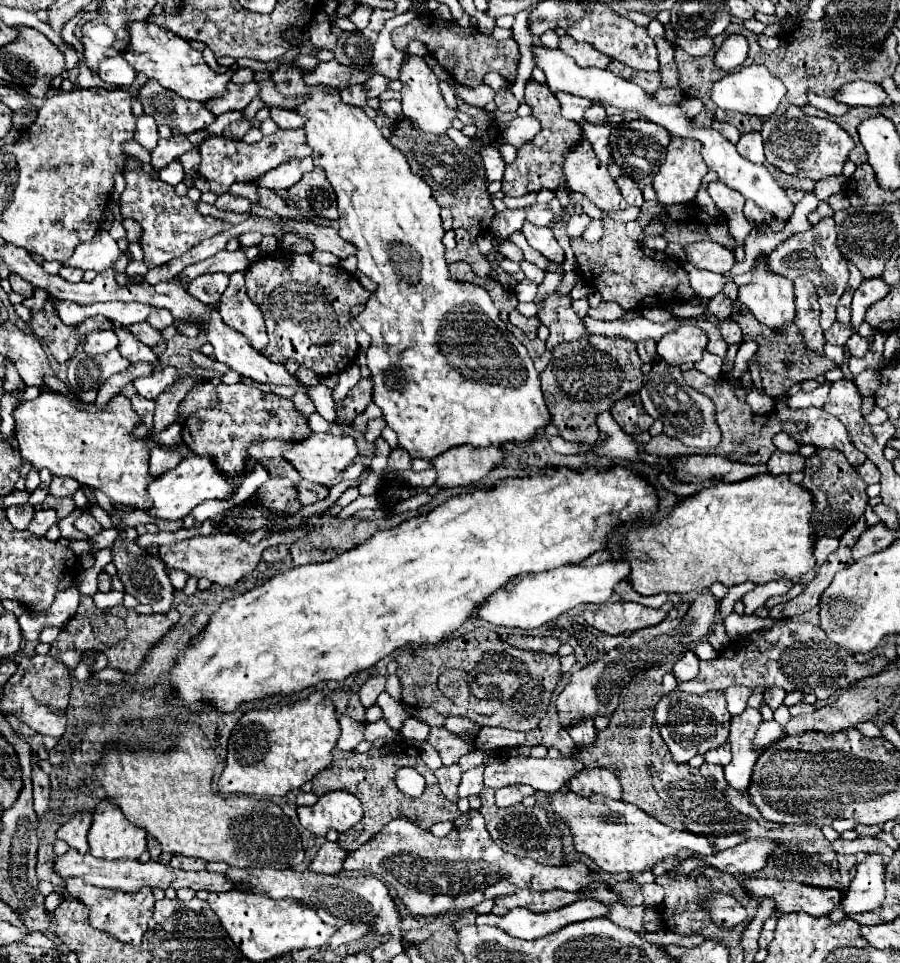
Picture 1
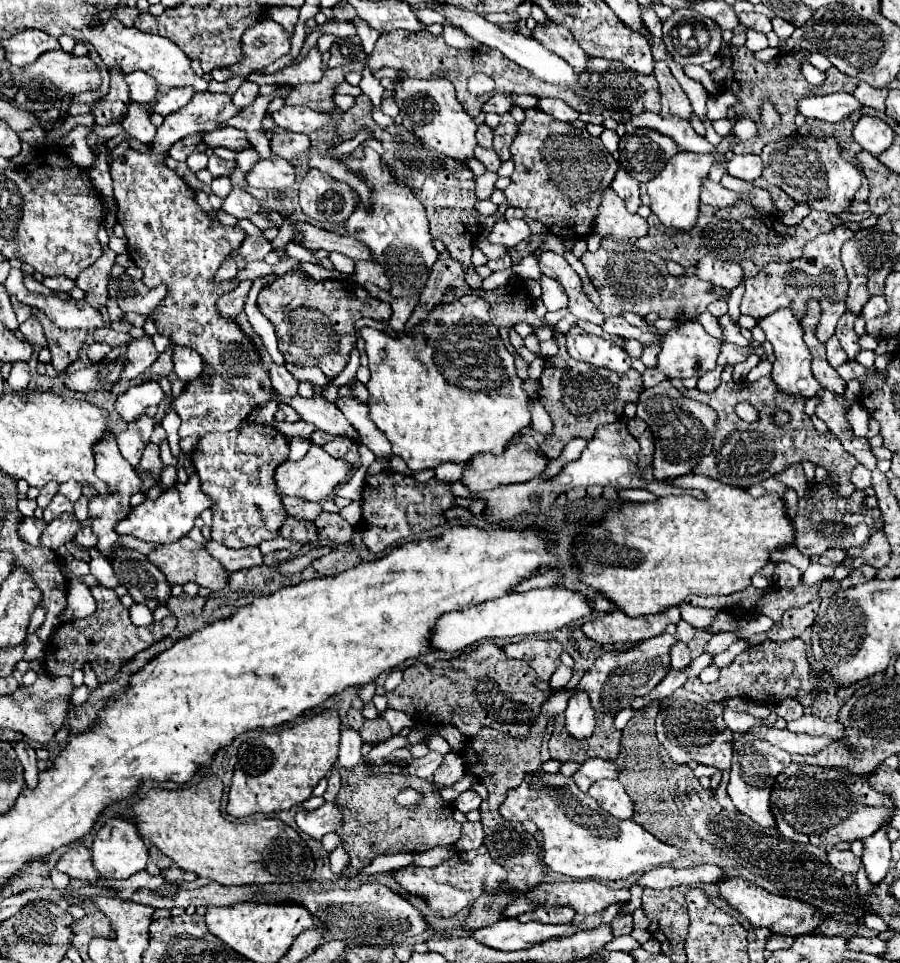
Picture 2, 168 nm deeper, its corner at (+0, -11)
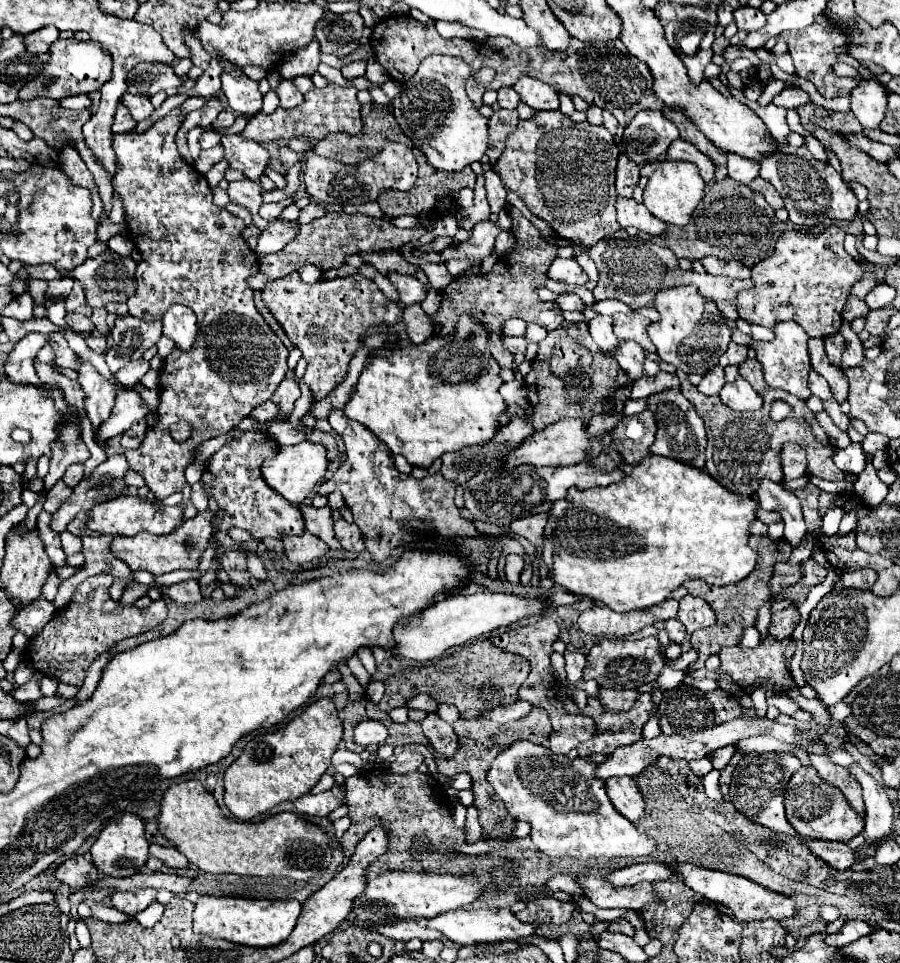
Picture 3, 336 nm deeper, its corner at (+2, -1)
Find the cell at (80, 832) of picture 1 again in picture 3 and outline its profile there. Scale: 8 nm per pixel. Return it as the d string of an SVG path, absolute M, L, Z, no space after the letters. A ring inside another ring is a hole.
M73 855L57 867L55 877L61 883L67 883L69 887L83 887L83 885L95 883L99 877L99 871L83 855Z

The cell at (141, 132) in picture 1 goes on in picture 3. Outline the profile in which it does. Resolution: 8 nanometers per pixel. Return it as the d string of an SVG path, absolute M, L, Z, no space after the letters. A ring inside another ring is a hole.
M125 93L123 95L123 103L127 105L129 113L133 115L135 121L143 121L143 119L149 119L151 113L153 113L153 105L149 101L147 95L131 95L131 93Z

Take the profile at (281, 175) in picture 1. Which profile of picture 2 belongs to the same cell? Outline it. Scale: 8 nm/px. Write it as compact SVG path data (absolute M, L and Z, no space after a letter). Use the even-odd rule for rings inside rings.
M261 159L247 173L247 183L265 191L283 191L295 183L295 169L285 159Z

